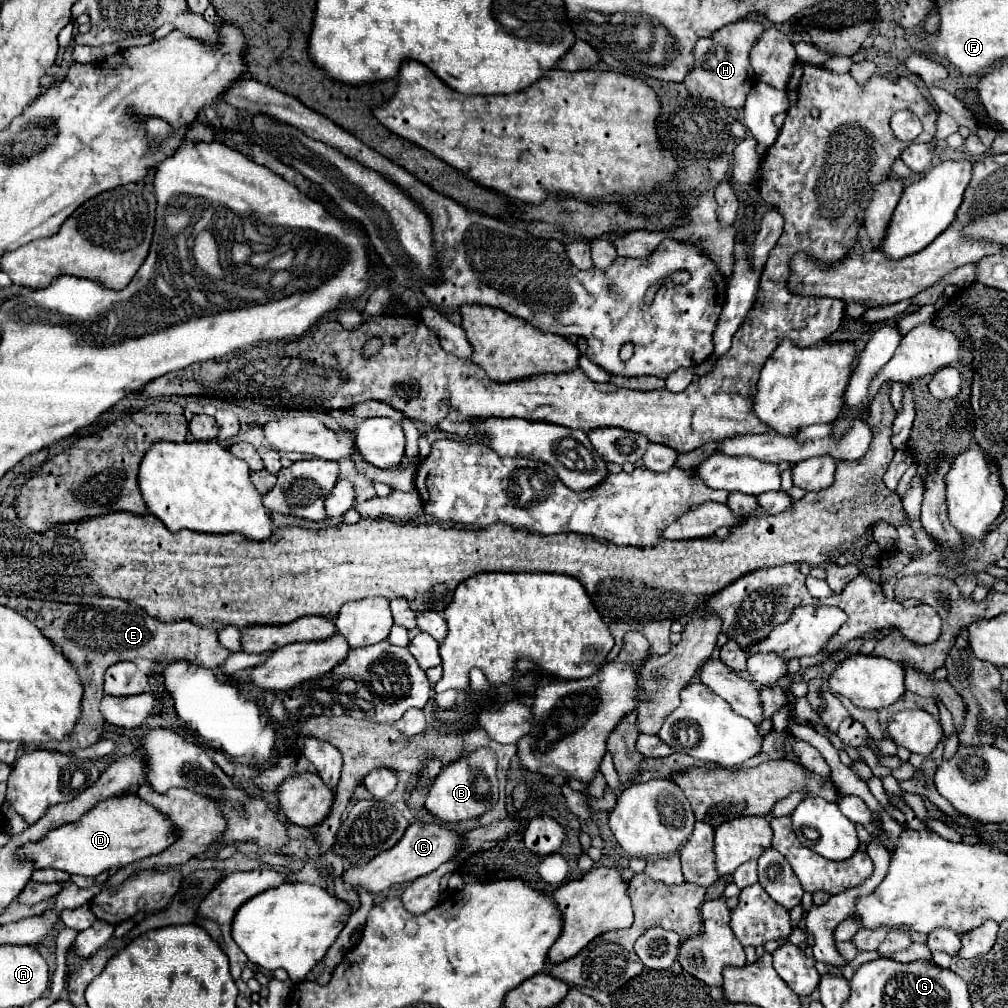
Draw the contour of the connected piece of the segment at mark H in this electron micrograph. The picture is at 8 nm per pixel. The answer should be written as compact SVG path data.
M740 20L716 30L710 38L700 38L694 46L694 68L686 74L684 86L696 98L716 100L726 108L740 108L746 102L746 94L754 86L754 70L748 62L754 40L764 32L764 26L750 20Z

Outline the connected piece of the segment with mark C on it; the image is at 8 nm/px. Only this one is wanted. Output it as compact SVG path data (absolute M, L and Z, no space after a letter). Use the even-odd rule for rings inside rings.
M414 822L408 826L408 830L404 832L404 836L400 838L400 842L374 856L370 862L366 864L356 864L350 866L348 870L342 872L342 882L350 888L354 888L356 892L360 888L368 890L368 892L382 892L394 884L404 884L404 882L412 882L432 870L436 870L440 864L448 862L454 856L454 850L458 848L458 834L454 830L448 830L444 826L438 824L424 824L424 822Z

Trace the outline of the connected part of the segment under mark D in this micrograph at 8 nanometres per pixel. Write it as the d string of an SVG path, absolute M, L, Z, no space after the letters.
M128 794L128 798L114 798L100 802L96 810L90 810L72 824L62 824L50 830L38 842L26 842L16 850L18 862L30 862L34 868L56 868L68 874L80 874L96 878L104 870L120 868L132 864L140 858L162 852L174 842L172 824L152 806L140 802L138 796Z

